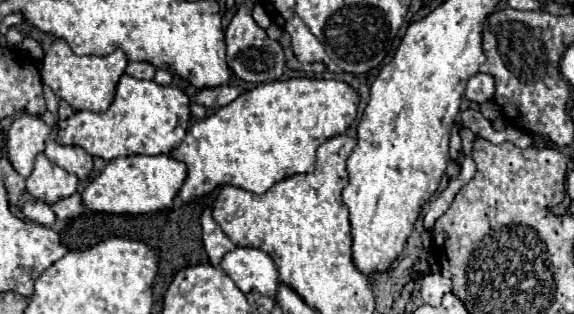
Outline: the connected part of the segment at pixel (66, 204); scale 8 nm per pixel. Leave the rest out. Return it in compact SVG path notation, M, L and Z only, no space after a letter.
M76 191L76 195L70 195L58 203L52 205L52 211L56 213L58 219L70 219L70 217L78 217L80 213L84 213L86 205L80 197L80 191Z

